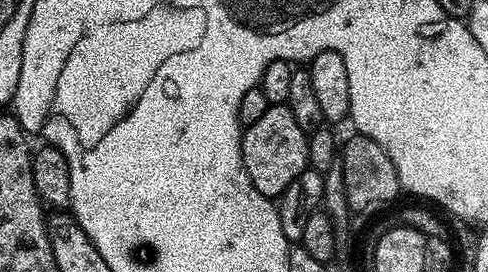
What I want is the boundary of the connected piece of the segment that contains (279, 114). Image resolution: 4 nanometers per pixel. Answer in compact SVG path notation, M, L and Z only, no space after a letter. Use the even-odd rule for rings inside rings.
M271 103L256 121L242 132L242 160L252 185L261 195L280 197L302 171L307 170L306 141L308 135L296 125L292 109L285 103Z

